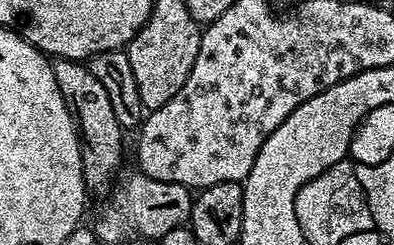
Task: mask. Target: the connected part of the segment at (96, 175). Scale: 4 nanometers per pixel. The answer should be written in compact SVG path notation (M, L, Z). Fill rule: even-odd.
M54 58L52 62L55 81L81 138L81 166L84 169L85 186L92 194L108 194L118 176L117 171L123 159L125 136L121 124L115 119L111 99L108 98L107 91L101 86L99 79L91 73L88 64L65 58Z

